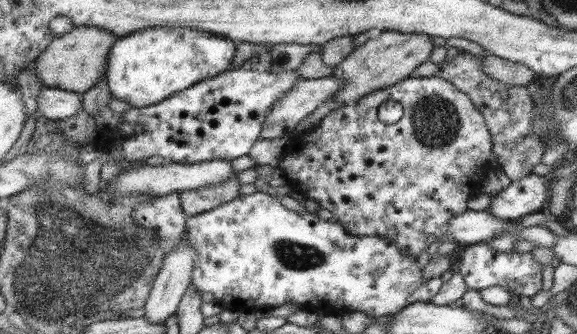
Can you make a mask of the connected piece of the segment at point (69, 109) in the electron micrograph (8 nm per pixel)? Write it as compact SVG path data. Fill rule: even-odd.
M44 87L38 104L39 110L46 118L57 121L74 115L82 107L83 101L80 93Z

